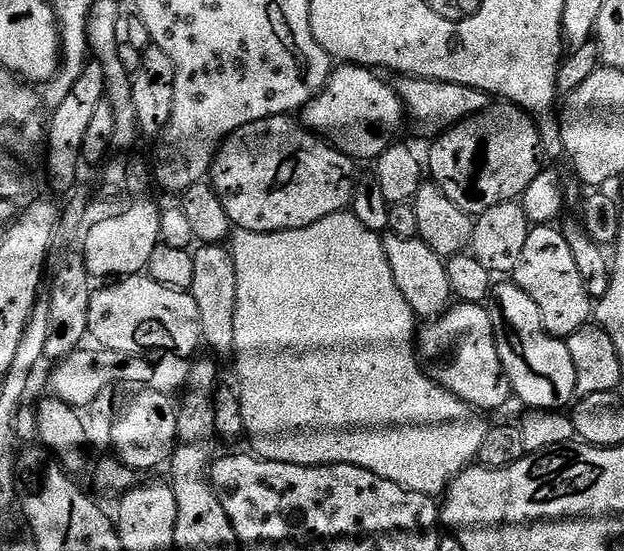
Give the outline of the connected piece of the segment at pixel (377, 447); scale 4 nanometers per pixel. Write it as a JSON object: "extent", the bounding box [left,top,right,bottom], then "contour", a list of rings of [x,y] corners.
{"extent":[231,211,487,497],"contour":[[[344,211],[332,214],[331,217],[321,218],[315,225],[307,225],[303,229],[294,231],[255,233],[234,230],[231,235],[231,250],[235,261],[235,273],[239,277],[239,293],[235,305],[235,345],[233,346],[233,355],[235,360],[237,359],[235,387],[239,392],[243,409],[243,425],[247,443],[254,447],[250,448],[260,458],[291,465],[304,467],[326,467],[332,463],[355,465],[387,481],[395,481],[395,485],[403,485],[403,489],[411,489],[415,493],[434,497],[440,496],[449,480],[477,459],[487,430],[486,416],[470,403],[455,397],[455,393],[451,393],[446,387],[441,387],[431,376],[425,374],[425,369],[421,366],[415,350],[419,320],[413,314],[411,305],[403,301],[403,293],[399,293],[399,285],[395,285],[391,265],[387,265],[387,253],[383,253],[381,235],[367,229],[367,225],[363,225],[351,211]]]}

